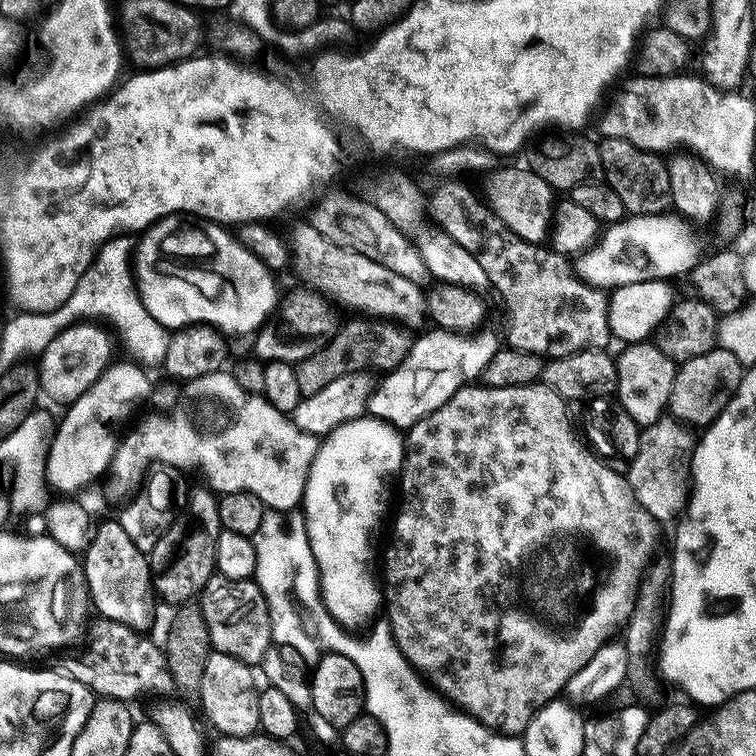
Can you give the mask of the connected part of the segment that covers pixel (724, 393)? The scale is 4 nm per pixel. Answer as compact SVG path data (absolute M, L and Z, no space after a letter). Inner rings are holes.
M719 346L710 349L706 354L698 354L698 358L683 361L676 370L674 390L670 390L667 415L692 430L707 428L730 402L745 371L745 365L740 364L738 358L730 354L730 350Z

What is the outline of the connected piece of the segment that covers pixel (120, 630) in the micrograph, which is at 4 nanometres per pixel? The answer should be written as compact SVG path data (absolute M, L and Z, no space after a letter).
M100 622L92 641L83 645L84 653L76 660L76 680L97 697L123 702L131 702L143 692L175 693L176 684L171 678L163 647L144 636L147 635L124 624Z

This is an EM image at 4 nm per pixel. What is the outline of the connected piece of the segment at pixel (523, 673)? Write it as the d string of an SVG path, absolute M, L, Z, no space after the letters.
M543 382L527 384L526 386L506 386L505 388L469 386L455 392L445 404L438 406L438 410L434 410L423 420L419 420L413 428L407 429L406 432L404 464L398 473L398 481L400 480L400 513L397 514L396 525L392 528L392 532L396 537L389 542L388 549L384 552L382 604L386 612L388 608L388 613L386 613L388 627L392 629L392 636L396 639L396 644L402 650L405 658L441 696L447 698L455 707L467 712L477 722L485 724L494 732L505 734L523 733L524 727L527 726L532 715L544 704L549 704L550 701L557 699L567 689L570 678L574 678L574 674L578 674L578 670L582 670L582 666L586 666L586 662L590 662L590 658L594 658L596 651L604 643L607 643L608 637L612 634L610 632L616 627L619 629L625 623L635 606L636 589L650 558L648 557L648 551L651 550L656 540L657 521L653 520L646 510L642 510L636 500L633 499L632 492L629 491L625 477L621 473L610 470L603 459L600 461L594 453L587 452L580 445L579 438L572 433L572 424L567 420L564 408L566 408L565 400L554 390L547 388Z

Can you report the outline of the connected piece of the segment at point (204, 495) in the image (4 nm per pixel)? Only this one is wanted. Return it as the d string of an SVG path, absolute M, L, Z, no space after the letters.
M207 486L192 488L181 516L173 515L170 523L161 531L158 542L147 553L148 570L152 573L152 590L171 606L179 606L204 591L206 582L216 572L216 542L222 531L218 518L220 505L217 493Z

